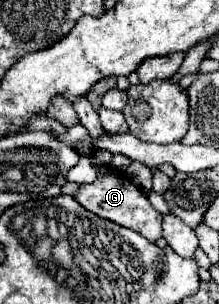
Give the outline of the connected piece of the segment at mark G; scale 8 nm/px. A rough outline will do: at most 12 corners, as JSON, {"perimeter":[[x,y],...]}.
{"perimeter":[[109,167],[75,199],[87,211],[161,237],[163,215],[129,177]]}

